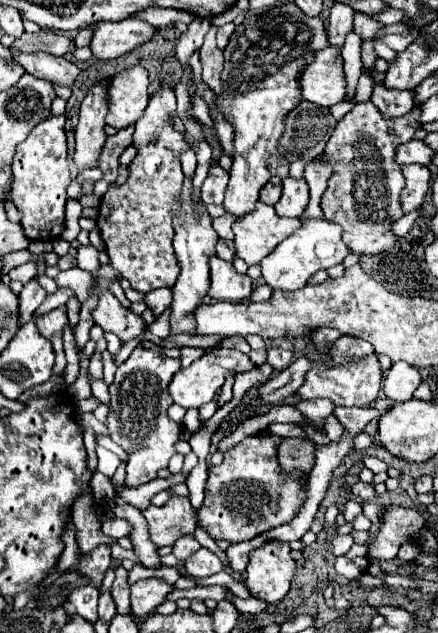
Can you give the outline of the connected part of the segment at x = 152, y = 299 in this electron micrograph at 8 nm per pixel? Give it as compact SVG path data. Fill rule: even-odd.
M168 287L164 289L154 289L150 293L146 293L146 305L154 309L156 317L172 303L172 291Z

